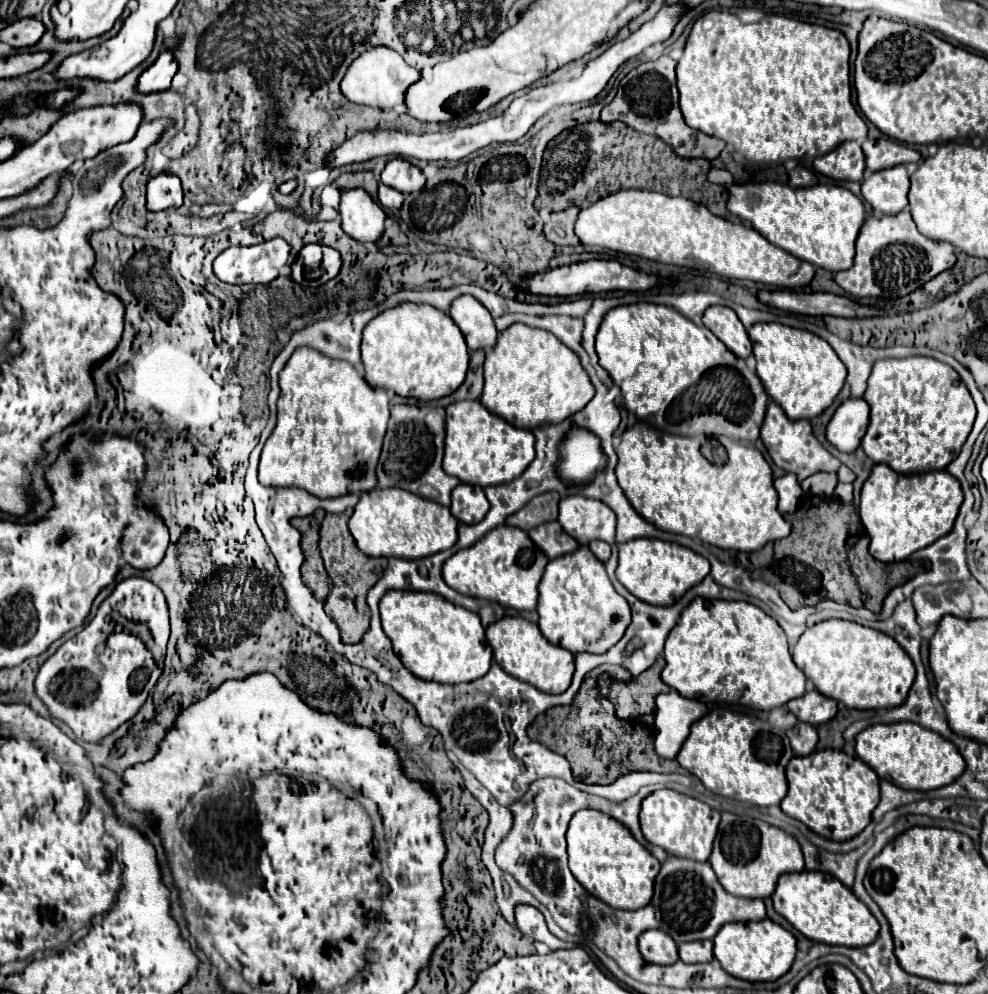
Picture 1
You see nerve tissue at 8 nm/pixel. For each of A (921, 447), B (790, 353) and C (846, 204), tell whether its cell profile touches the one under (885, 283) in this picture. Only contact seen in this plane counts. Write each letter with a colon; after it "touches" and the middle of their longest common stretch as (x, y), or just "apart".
A: apart
B: apart
C: touches (854, 250)

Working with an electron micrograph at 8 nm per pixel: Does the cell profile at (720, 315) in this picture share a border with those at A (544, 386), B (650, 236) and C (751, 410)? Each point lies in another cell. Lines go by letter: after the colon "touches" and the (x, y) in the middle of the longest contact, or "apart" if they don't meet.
A: apart
B: apart
C: touches (725, 345)

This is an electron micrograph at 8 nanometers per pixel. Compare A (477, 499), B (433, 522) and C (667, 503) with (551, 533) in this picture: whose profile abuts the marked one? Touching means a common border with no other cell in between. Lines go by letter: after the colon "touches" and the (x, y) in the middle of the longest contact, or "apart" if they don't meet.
A: apart
B: apart
C: apart

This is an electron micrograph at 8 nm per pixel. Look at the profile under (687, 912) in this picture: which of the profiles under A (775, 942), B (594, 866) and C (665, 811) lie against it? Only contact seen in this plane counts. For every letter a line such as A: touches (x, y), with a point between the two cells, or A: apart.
A: touches (738, 922)
B: touches (653, 883)
C: touches (688, 858)

